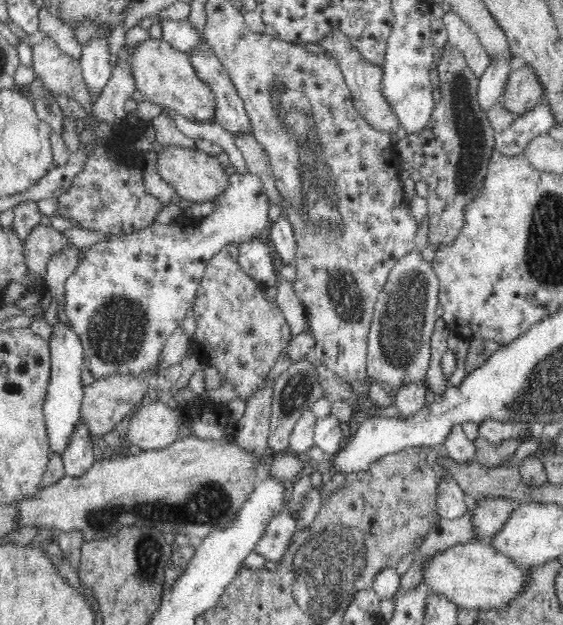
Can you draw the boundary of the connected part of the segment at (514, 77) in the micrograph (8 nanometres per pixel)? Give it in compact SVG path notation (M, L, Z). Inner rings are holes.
M525 65L507 75L500 102L504 103L506 110L518 117L534 109L539 97L543 97L543 89L533 71Z

